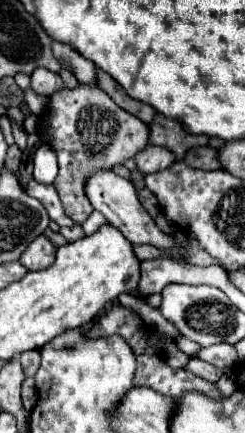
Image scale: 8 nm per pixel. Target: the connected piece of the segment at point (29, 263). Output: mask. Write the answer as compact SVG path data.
M39 235L33 243L29 243L27 251L21 255L19 261L25 267L29 267L29 271L47 269L49 265L53 265L55 253L57 253L57 247L45 235Z

